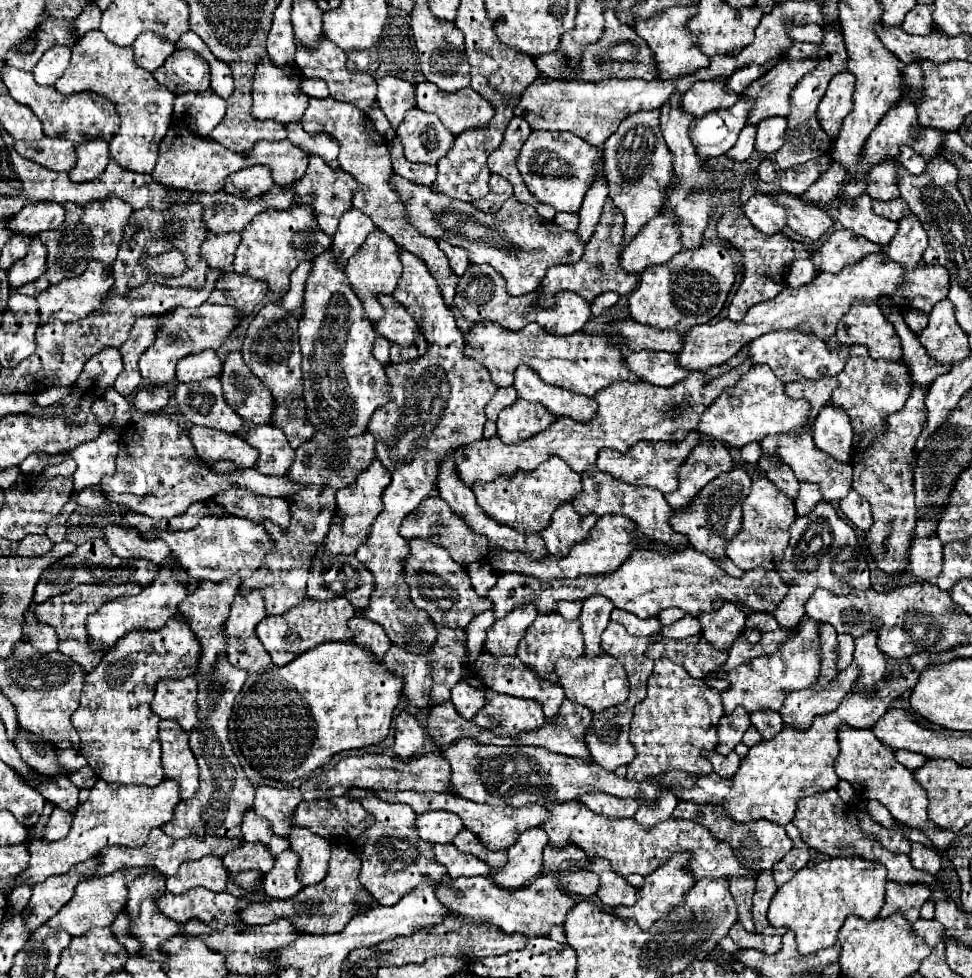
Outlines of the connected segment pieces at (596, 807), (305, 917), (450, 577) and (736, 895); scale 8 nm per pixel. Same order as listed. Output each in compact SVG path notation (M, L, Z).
M594 792L594 794L586 794L582 798L582 802L596 814L608 816L608 818L634 818L636 810L638 810L638 802L632 798L616 798L610 794L602 794L602 792Z
M334 846L330 858L330 872L324 878L324 882L316 886L304 886L294 898L288 900L270 900L268 904L248 904L246 910L242 912L242 920L248 926L258 926L258 924L270 924L278 918L286 918L308 934L338 934L356 914L356 902L360 904L360 908L372 908L374 900L362 888L358 878L360 870L361 860L354 850L350 850L348 846Z
M408 540L408 546L410 546L410 552L408 552L408 558L404 560L406 562L404 572L406 572L406 582L410 588L410 598L412 598L416 608L428 612L434 618L436 626L448 626L448 628L462 628L464 630L474 616L482 614L484 610L490 610L492 602L474 592L474 588L470 586L470 582L466 578L466 570L460 568L458 564L454 564L452 560L444 562L442 564L444 568L440 568L438 564L432 566L432 572L430 572L428 562L424 564L424 550L434 550L432 542Z
M730 878L728 888L730 894L738 906L738 922L748 930L754 932L754 922L752 922L752 894L754 894L754 878Z

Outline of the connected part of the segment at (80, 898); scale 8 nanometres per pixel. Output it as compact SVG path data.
M138 868L138 870L118 870L116 874L108 874L104 878L96 878L96 880L82 880L76 886L74 898L72 902L68 902L54 918L50 918L46 924L50 928L60 928L66 930L70 936L80 936L84 932L88 932L90 928L96 926L110 926L116 918L116 914L120 912L120 908L126 904L128 900L128 884L142 874L150 874L156 872L154 868Z

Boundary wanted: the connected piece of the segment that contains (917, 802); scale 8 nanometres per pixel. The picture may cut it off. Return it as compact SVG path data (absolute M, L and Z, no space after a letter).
M848 726L840 728L840 756L836 760L836 774L840 780L850 782L850 786L856 792L856 798L860 800L878 800L884 804L890 814L904 822L906 826L912 826L924 834L940 848L946 850L950 842L956 838L950 830L936 830L932 822L928 820L926 808L928 808L928 798L924 788L914 780L912 772L904 766L900 766L894 758L894 750L884 746L872 730L852 730Z

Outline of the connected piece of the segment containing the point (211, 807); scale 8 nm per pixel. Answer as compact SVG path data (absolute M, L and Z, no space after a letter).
M220 654L218 662L216 662L216 670L212 672L212 678L200 678L200 674L196 674L196 680L198 680L198 698L196 698L196 704L198 704L198 724L196 724L196 730L192 730L192 734L190 734L190 750L194 752L194 756L198 760L198 766L200 766L200 788L198 788L198 792L192 798L182 800L176 806L172 822L168 822L162 828L162 832L166 836L170 836L170 838L188 838L192 834L196 834L198 838L202 838L204 834L206 836L224 836L224 838L240 838L242 836L240 834L240 822L242 822L244 812L254 802L254 786L244 776L244 772L242 772L242 768L238 764L238 758L236 758L236 754L234 754L234 750L230 746L228 720L230 720L234 698L242 690L246 676L248 676L248 672L236 670L226 660L226 654Z

